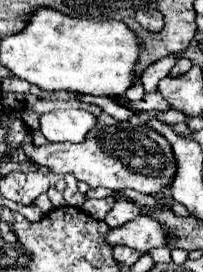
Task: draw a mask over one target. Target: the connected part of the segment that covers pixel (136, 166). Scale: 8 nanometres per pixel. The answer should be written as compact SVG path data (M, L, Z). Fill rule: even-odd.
M105 112L97 116L97 126L91 132L87 132L85 140L79 144L63 142L35 146L25 142L21 144L21 148L31 162L45 166L53 174L73 174L77 180L87 182L91 188L131 188L143 194L153 194L167 188L175 172L175 158L163 136L159 136L155 130L147 126L117 122Z

